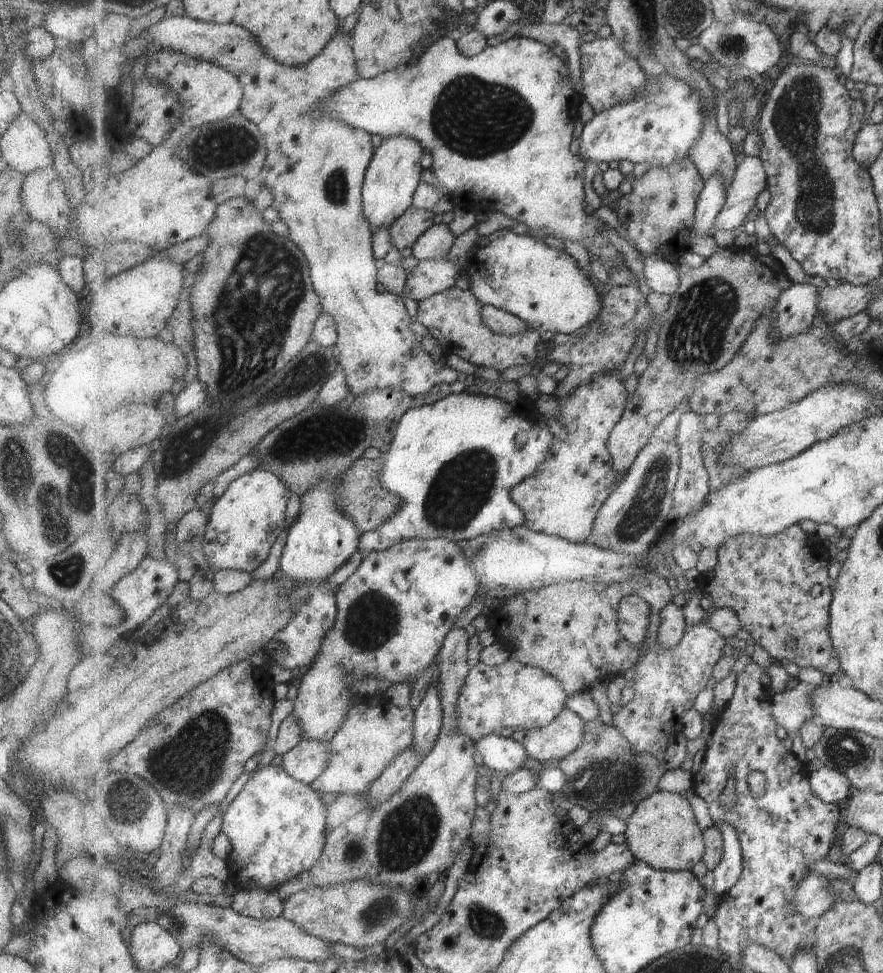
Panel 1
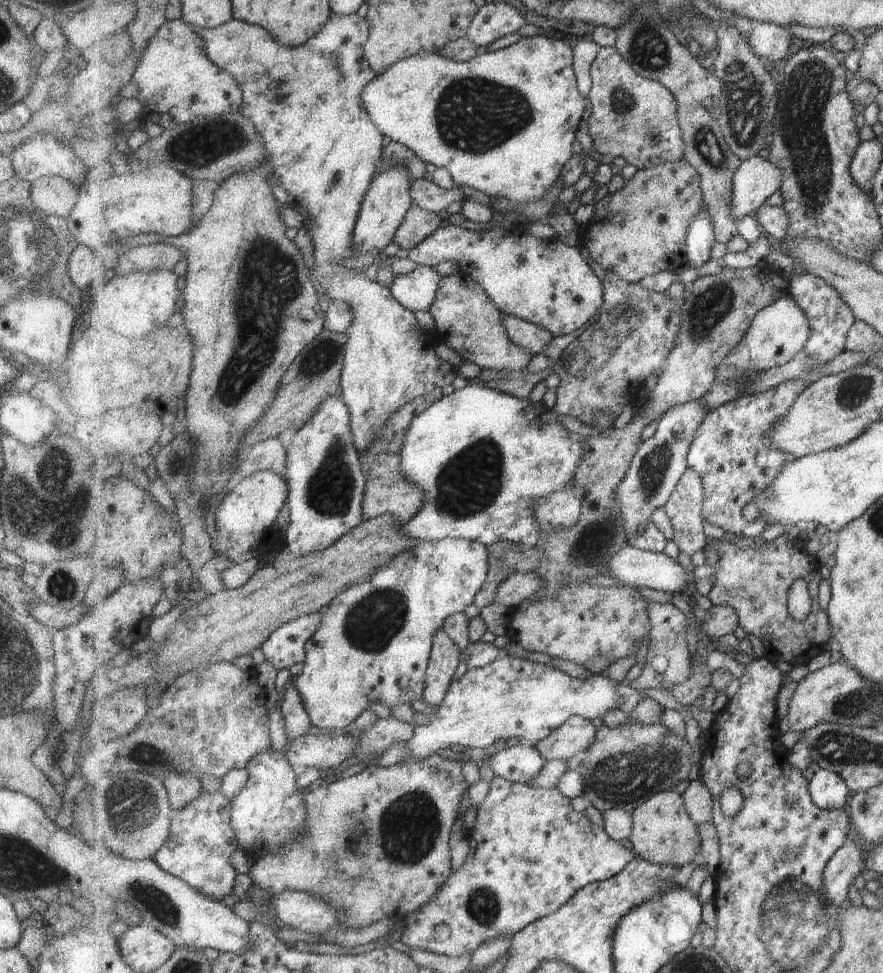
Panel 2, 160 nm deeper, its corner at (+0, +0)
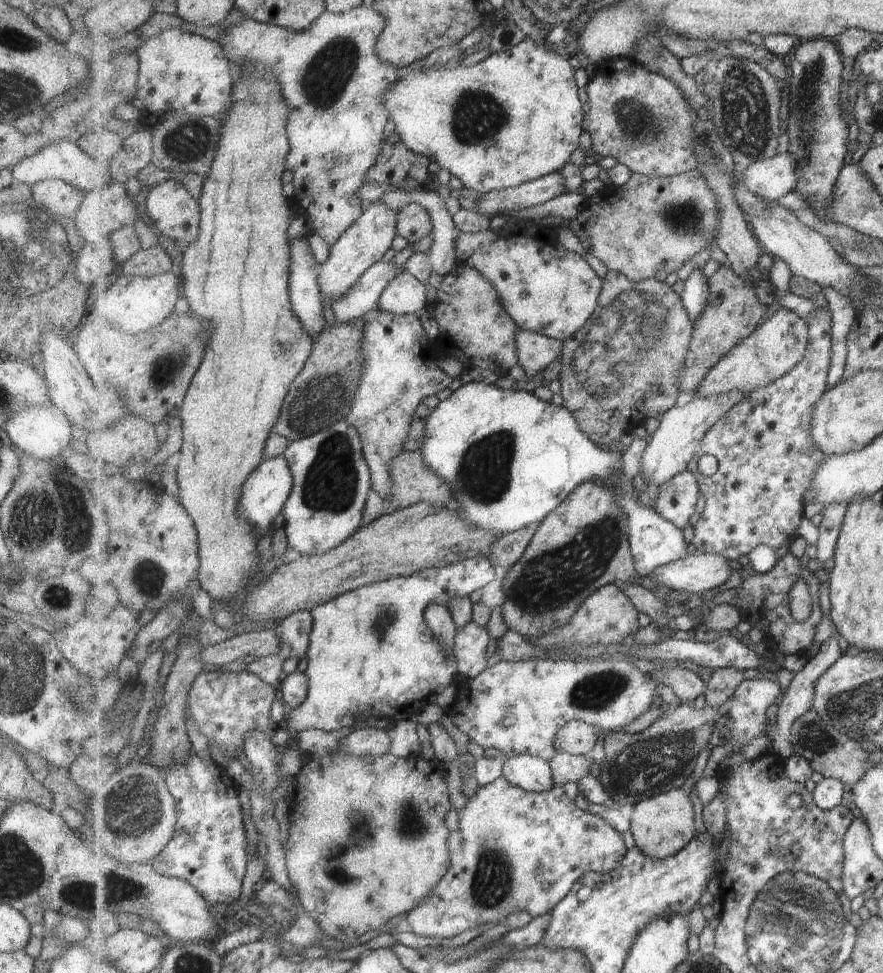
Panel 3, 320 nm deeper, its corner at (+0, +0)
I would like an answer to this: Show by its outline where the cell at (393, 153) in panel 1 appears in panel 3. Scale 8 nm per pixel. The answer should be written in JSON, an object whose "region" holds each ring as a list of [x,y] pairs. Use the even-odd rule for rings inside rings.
{"region":[[[375,199],[340,240],[329,247],[330,256],[321,264],[318,272],[318,283],[324,298],[333,302],[342,299],[360,281],[366,270],[383,260],[398,235],[397,226],[398,212],[387,208],[380,199]]]}

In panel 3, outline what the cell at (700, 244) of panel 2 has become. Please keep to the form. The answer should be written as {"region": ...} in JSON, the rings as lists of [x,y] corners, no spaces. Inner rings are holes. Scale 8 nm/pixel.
{"region":[[[701,269],[692,271],[692,274],[685,281],[684,291],[681,295],[689,318],[694,324],[694,330],[696,322],[704,315],[710,293],[709,279],[703,276]]]}

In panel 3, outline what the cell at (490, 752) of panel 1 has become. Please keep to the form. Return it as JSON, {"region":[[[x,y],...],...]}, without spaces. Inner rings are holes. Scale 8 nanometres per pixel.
{"region":[[[513,755],[505,759],[503,776],[523,790],[544,793],[557,786],[551,763],[535,755]]]}

